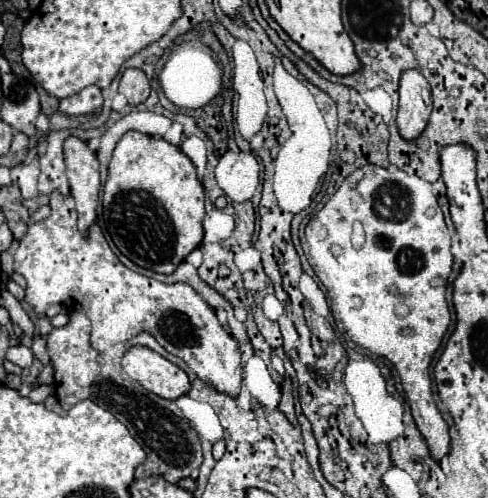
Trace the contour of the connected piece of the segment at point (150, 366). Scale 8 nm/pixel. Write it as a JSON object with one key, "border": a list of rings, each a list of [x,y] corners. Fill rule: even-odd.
{"border":[[[148,347],[128,349],[122,357],[122,367],[134,381],[162,399],[178,399],[192,387],[188,375],[178,365]]]}

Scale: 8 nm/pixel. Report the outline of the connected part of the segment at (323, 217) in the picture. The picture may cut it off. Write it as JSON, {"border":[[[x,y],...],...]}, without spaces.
{"border":[[[364,165],[350,173],[316,217],[310,219],[306,225],[306,241],[310,245],[308,261],[326,289],[332,313],[342,319],[348,337],[356,345],[394,363],[416,427],[420,429],[432,459],[442,461],[442,457],[450,453],[450,431],[432,399],[430,370],[432,357],[450,325],[446,285],[452,273],[454,257],[450,253],[450,233],[444,223],[444,213],[432,193],[432,185],[396,167],[384,169]]]}

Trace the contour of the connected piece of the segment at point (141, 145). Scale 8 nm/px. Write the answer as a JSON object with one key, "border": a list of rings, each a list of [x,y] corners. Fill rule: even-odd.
{"border":[[[128,131],[118,141],[114,155],[108,165],[108,177],[102,191],[104,205],[104,223],[106,229],[122,255],[132,263],[158,271],[172,273],[184,257],[202,243],[202,219],[204,219],[204,187],[196,177],[196,167],[176,145],[168,143],[162,137],[148,137],[138,131]]]}

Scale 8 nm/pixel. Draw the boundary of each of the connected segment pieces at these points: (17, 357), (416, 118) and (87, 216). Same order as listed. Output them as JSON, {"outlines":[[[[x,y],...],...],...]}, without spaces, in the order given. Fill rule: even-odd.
{"outlines":[[[[14,345],[14,347],[8,349],[6,359],[12,361],[12,363],[16,363],[16,365],[20,365],[20,367],[30,367],[32,361],[34,361],[34,355],[32,355],[32,351],[28,347]]],[[[416,69],[404,71],[400,79],[400,105],[398,105],[398,129],[402,139],[414,141],[422,135],[432,113],[430,85]]],[[[70,135],[64,141],[66,175],[70,181],[70,193],[76,201],[78,229],[86,235],[86,229],[96,219],[96,205],[100,193],[100,173],[96,153],[88,149],[88,143]]]]}

